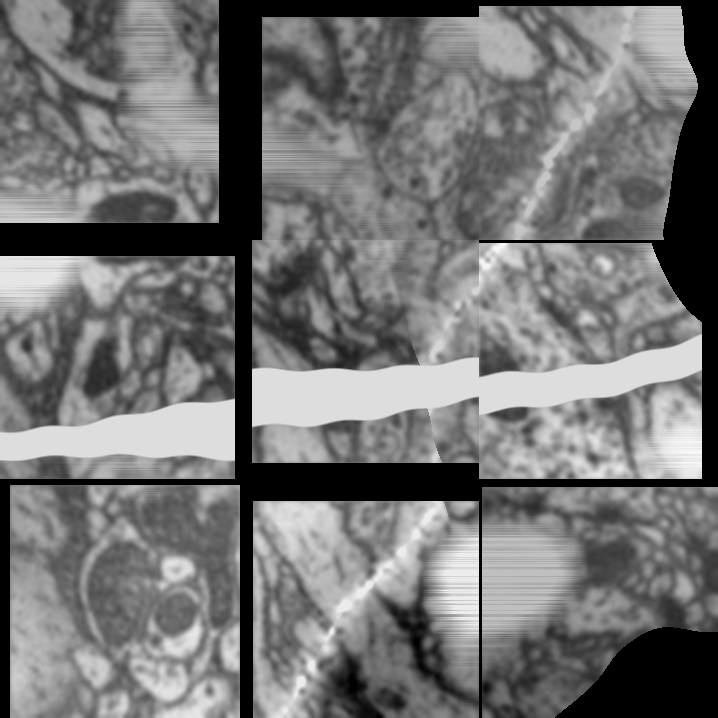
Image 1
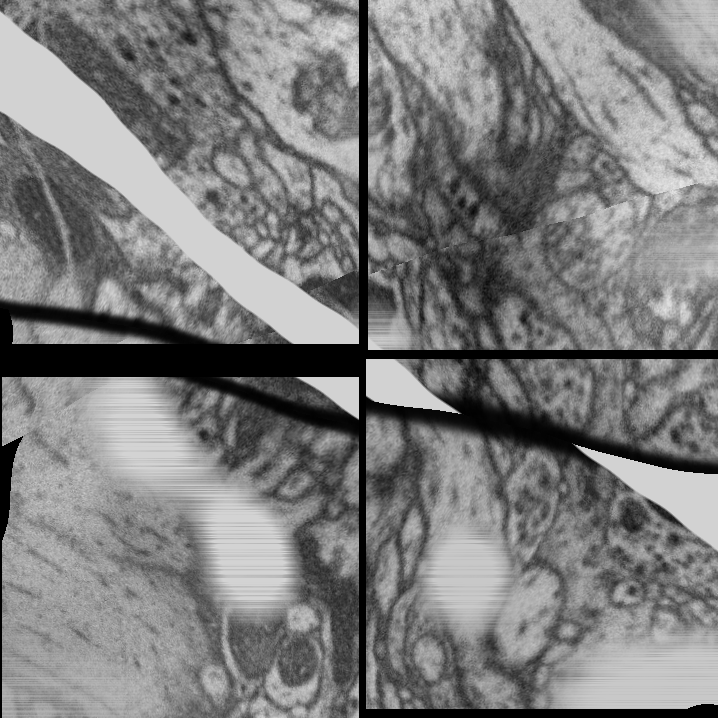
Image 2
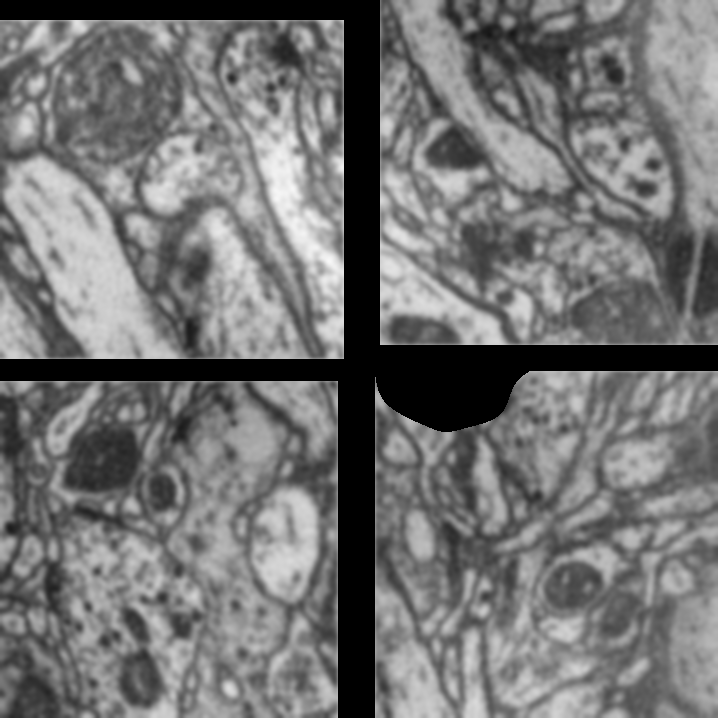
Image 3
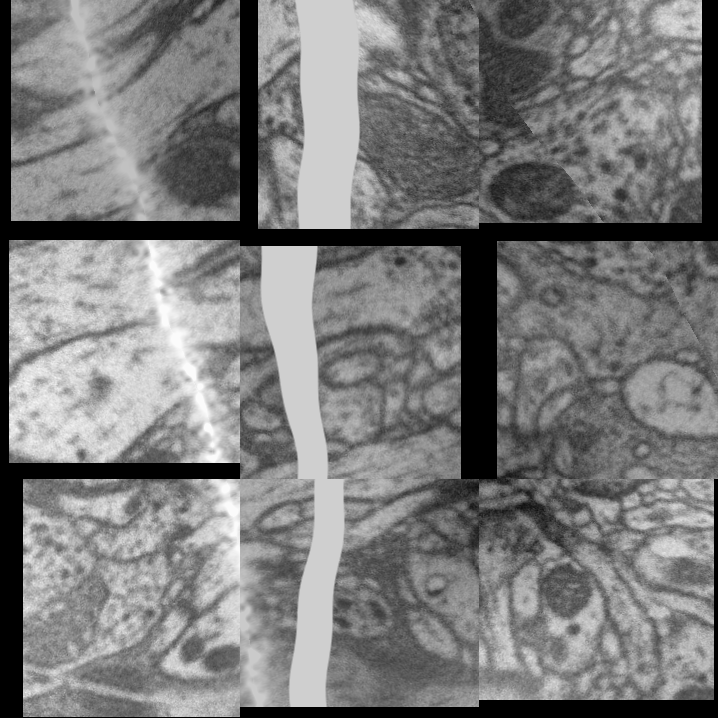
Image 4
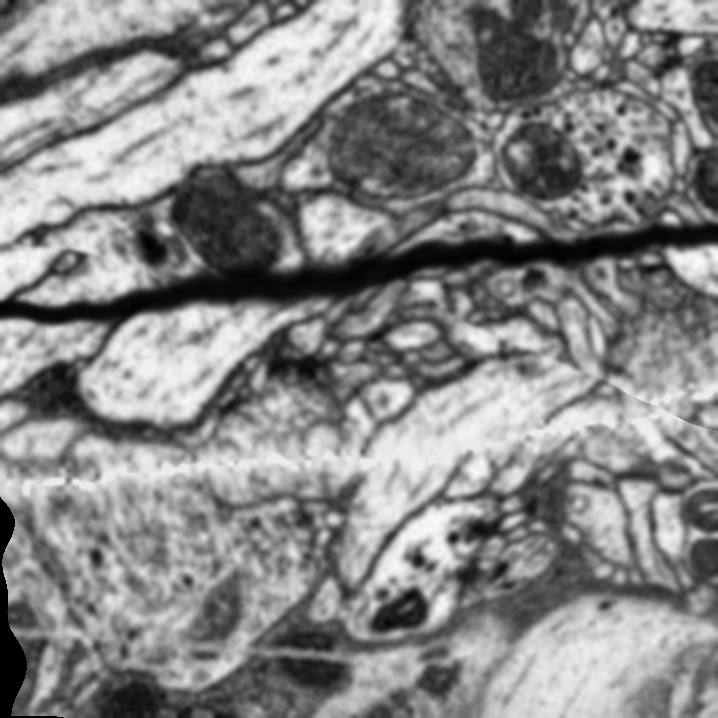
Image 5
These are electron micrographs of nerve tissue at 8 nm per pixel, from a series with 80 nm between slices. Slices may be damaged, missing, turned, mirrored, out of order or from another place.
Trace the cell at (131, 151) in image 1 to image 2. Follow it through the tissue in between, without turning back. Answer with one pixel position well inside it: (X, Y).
(296, 173)

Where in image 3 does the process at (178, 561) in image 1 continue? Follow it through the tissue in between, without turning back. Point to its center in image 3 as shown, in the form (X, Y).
(566, 629)

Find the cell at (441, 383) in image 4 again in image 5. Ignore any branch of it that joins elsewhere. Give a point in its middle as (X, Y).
(547, 276)

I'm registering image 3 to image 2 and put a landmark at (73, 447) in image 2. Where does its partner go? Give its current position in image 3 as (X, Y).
(715, 106)

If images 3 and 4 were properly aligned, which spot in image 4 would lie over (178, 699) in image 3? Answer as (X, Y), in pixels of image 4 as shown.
(512, 217)

